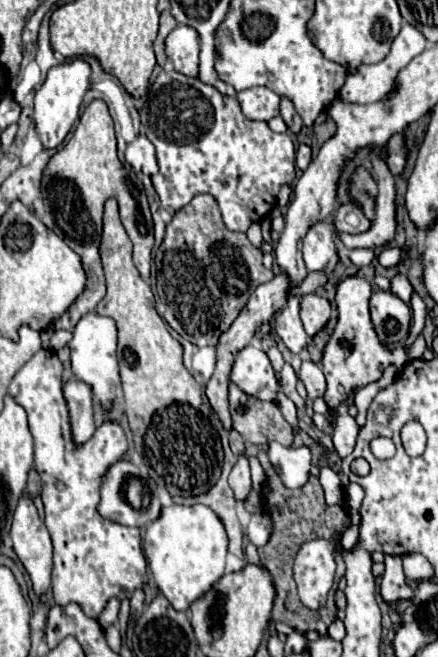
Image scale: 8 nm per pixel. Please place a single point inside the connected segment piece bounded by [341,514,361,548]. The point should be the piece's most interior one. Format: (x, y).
(349, 539)

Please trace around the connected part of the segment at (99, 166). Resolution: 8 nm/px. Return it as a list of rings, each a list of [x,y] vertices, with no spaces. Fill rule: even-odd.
[[[93,100],[81,114],[79,126],[73,132],[73,138],[65,144],[61,152],[57,152],[45,170],[41,184],[43,198],[47,200],[47,216],[43,222],[59,234],[65,244],[81,256],[83,270],[87,274],[87,284],[83,294],[71,304],[71,308],[56,319],[54,330],[73,330],[79,318],[93,310],[95,304],[105,296],[105,276],[99,260],[99,240],[101,240],[101,214],[107,198],[115,198],[119,202],[121,222],[125,222],[125,230],[133,242],[135,266],[143,280],[149,280],[151,272],[151,248],[153,248],[153,220],[148,198],[144,189],[134,194],[125,182],[125,168],[117,158],[117,140],[113,130],[113,120],[109,116],[107,104],[103,100]]]

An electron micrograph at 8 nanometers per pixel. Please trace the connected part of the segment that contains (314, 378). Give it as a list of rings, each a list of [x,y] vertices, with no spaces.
[[[303,360],[301,370],[299,370],[299,378],[305,384],[311,400],[325,394],[325,376],[323,376],[323,370],[319,364],[315,364],[311,360]]]

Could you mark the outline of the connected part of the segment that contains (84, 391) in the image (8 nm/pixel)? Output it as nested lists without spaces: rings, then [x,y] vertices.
[[[71,378],[71,380],[65,382],[63,392],[65,392],[67,406],[69,406],[69,416],[71,416],[71,428],[73,428],[75,442],[83,444],[95,432],[91,386],[83,384],[83,380]]]

